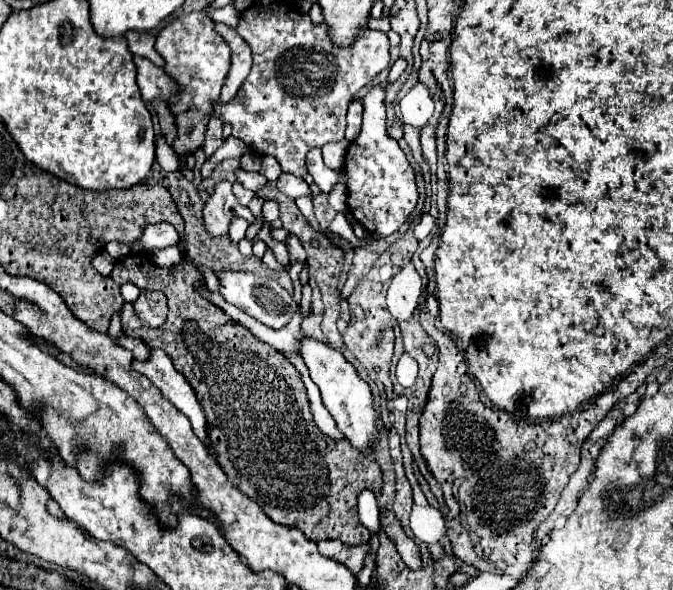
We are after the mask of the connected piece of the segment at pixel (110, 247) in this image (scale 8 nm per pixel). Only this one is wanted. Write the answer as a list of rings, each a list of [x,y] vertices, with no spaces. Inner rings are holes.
[[[111,242],[105,246],[105,250],[113,256],[113,258],[121,258],[121,256],[127,256],[131,252],[131,246],[129,244],[121,244],[121,242]]]

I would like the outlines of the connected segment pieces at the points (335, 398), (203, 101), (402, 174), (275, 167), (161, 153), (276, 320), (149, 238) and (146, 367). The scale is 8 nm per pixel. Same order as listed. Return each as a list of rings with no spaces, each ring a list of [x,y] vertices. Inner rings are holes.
[[[303,338],[301,342],[301,356],[303,362],[309,368],[311,380],[319,386],[321,398],[325,408],[331,412],[331,416],[337,422],[337,428],[343,432],[343,436],[351,442],[353,448],[357,448],[361,454],[367,454],[367,450],[375,452],[377,442],[379,442],[379,412],[375,410],[373,404],[373,392],[371,386],[357,374],[351,362],[343,358],[341,352],[329,348],[323,342],[317,342],[313,338]]]
[[[203,12],[183,14],[173,22],[169,22],[163,30],[159,30],[155,50],[167,62],[165,72],[185,88],[181,90],[179,100],[171,102],[171,110],[179,130],[179,138],[175,140],[175,150],[177,154],[179,152],[191,154],[203,146],[205,128],[209,122],[209,110],[213,102],[219,98],[221,86],[231,66],[231,50],[225,44],[225,40],[215,32],[215,22],[207,18]]]
[[[389,82],[375,84],[363,98],[363,126],[357,138],[350,143],[341,170],[331,170],[325,166],[321,150],[313,148],[307,154],[307,168],[313,176],[315,184],[321,188],[323,194],[329,194],[339,178],[346,179],[347,206],[355,220],[367,228],[377,238],[387,238],[397,232],[409,218],[409,214],[417,206],[417,186],[415,186],[415,172],[409,166],[405,152],[399,148],[397,140],[387,134],[385,128],[385,92],[383,88]]]
[[[262,156],[261,158],[260,173],[263,174],[268,181],[276,182],[282,174],[279,163],[272,156]]]
[[[159,134],[159,138],[157,138],[157,162],[161,164],[163,170],[177,170],[179,168],[179,158],[175,154],[167,154],[165,134]]]
[[[221,272],[219,280],[221,280],[223,298],[229,304],[241,308],[251,318],[265,324],[267,328],[279,330],[279,328],[287,326],[289,320],[299,310],[299,304],[293,300],[293,296],[277,280],[273,280],[269,276],[259,276],[259,274],[253,274],[253,272]]]
[[[159,222],[157,226],[145,226],[141,238],[139,238],[139,246],[145,250],[155,250],[155,248],[167,248],[167,246],[175,246],[179,242],[179,234],[173,226],[169,226],[167,222]]]
[[[149,348],[149,358],[145,362],[137,362],[133,360],[133,370],[145,374],[159,390],[161,394],[179,410],[183,412],[193,426],[193,432],[205,442],[207,434],[207,422],[201,410],[201,404],[195,396],[195,392],[191,390],[189,382],[185,380],[185,376],[181,372],[175,370],[171,358],[157,348]]]

